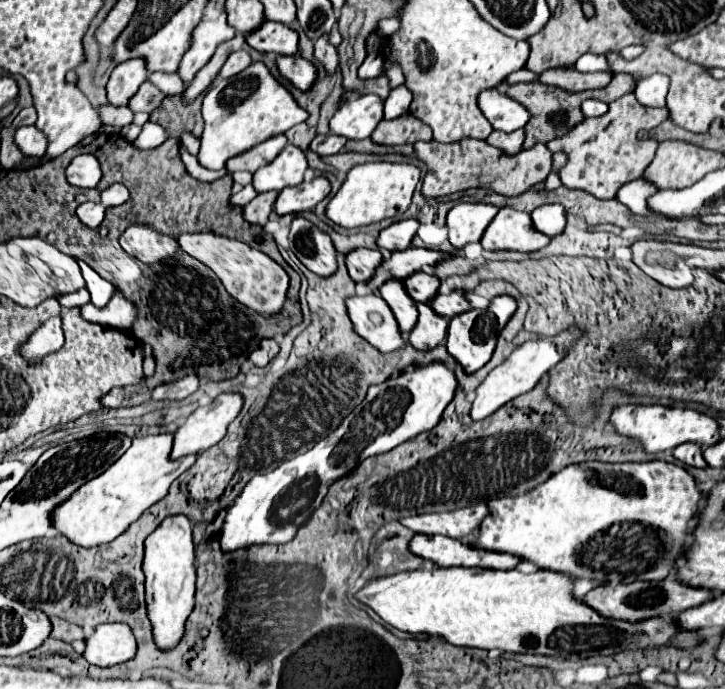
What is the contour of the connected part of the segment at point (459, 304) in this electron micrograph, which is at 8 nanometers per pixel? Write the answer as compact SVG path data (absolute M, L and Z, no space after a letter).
M450 291L450 293L438 293L432 301L430 307L434 307L436 315L442 315L444 319L452 319L460 313L464 313L466 309L470 309L470 303L466 301L462 291Z

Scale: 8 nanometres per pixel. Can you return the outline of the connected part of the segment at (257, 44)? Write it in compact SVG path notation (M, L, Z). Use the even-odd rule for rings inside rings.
M264 21L258 31L246 35L246 43L260 53L270 51L276 55L294 55L298 51L298 33L284 23Z

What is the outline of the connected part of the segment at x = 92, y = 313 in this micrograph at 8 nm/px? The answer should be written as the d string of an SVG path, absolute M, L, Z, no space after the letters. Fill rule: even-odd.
M116 293L106 309L98 309L92 303L86 303L80 307L80 315L82 315L82 319L94 321L100 325L130 329L136 319L136 309L128 299L124 299L120 293Z

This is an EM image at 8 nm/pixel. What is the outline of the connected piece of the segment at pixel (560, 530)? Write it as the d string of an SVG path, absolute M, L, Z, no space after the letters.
M586 461L586 463L576 463L568 465L566 469L554 473L548 481L540 483L532 491L520 497L502 497L502 499L492 499L488 503L490 515L480 523L478 527L478 537L474 543L470 543L476 549L484 551L498 551L498 553L510 553L520 557L522 561L534 563L540 569L556 571L556 573L566 573L574 579L590 579L590 581L604 581L604 583L632 583L634 579L642 581L658 581L664 579L670 569L676 565L676 561L684 557L684 537L688 537L688 525L694 519L698 511L698 501L702 493L696 487L694 477L682 469L680 465L666 463L666 461L650 461L650 463L600 463L600 461Z

